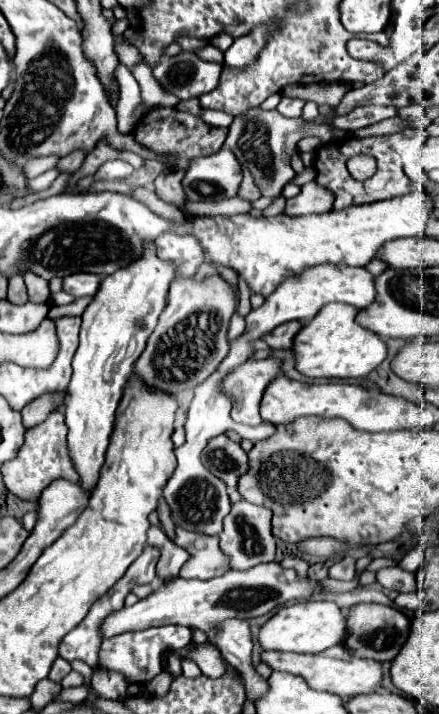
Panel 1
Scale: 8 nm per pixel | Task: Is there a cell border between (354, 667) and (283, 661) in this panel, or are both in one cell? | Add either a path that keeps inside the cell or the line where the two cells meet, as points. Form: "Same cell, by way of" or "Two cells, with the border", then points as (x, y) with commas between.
Same cell, by way of (318, 667)

